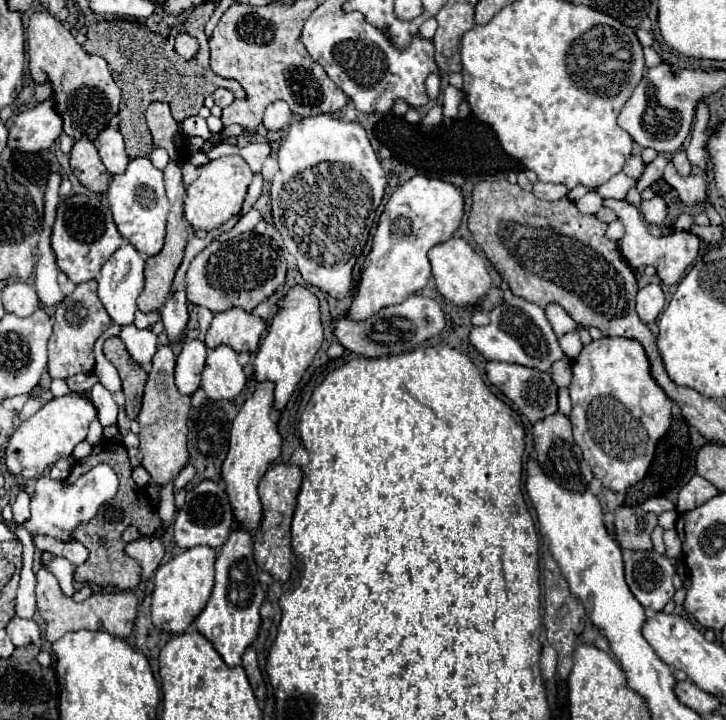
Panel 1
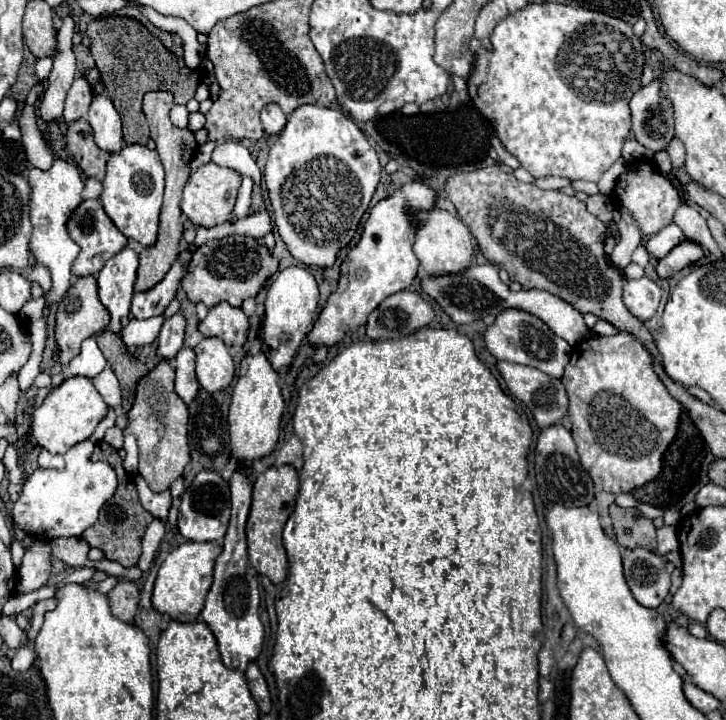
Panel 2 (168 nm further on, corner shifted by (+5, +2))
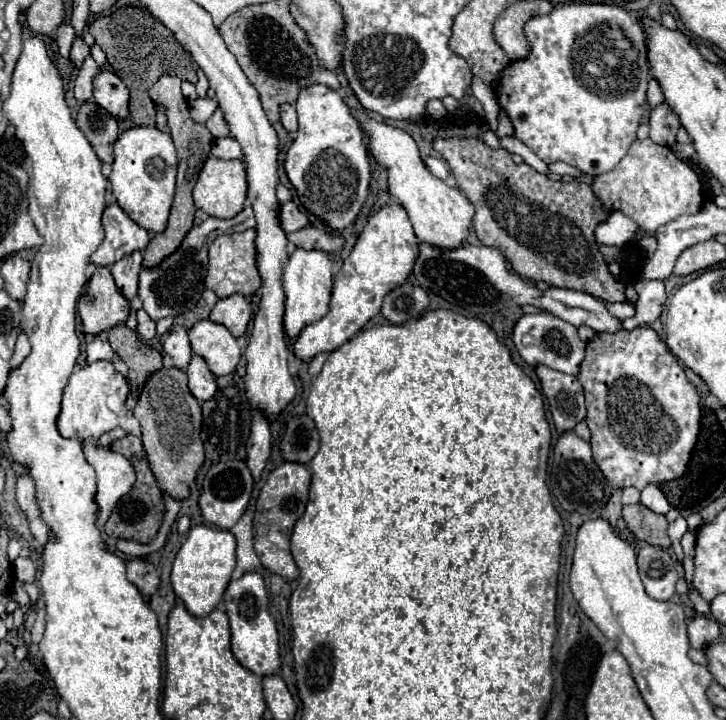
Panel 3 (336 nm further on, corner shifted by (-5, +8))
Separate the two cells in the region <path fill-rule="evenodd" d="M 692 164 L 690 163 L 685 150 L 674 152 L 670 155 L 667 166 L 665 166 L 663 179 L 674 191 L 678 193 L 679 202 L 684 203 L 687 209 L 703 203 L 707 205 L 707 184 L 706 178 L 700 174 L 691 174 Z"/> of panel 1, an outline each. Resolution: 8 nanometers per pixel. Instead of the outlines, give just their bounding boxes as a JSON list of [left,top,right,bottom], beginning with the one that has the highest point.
[[670,149,692,176],[663,158,710,210]]

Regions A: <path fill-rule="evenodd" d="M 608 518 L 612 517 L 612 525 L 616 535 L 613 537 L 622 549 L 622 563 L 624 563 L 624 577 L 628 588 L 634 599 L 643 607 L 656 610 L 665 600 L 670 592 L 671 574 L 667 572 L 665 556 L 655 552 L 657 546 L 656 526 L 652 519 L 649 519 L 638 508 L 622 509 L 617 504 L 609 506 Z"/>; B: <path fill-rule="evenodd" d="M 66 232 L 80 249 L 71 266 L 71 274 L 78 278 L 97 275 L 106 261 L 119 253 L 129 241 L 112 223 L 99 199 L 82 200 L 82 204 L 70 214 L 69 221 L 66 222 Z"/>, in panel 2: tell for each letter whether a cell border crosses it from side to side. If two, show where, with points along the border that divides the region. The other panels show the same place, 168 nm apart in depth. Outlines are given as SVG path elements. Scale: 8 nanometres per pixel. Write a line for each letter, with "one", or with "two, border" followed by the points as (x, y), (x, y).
A: two, border (625, 548), (640, 547), (654, 551)
B: one

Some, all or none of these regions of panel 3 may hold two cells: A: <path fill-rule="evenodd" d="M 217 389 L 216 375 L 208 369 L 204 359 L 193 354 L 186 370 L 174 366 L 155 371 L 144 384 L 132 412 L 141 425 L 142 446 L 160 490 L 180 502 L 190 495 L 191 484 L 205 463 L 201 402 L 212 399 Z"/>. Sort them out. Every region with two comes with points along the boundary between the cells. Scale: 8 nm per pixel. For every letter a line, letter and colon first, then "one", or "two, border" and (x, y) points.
A: two, border (185, 370), (187, 386), (200, 402)

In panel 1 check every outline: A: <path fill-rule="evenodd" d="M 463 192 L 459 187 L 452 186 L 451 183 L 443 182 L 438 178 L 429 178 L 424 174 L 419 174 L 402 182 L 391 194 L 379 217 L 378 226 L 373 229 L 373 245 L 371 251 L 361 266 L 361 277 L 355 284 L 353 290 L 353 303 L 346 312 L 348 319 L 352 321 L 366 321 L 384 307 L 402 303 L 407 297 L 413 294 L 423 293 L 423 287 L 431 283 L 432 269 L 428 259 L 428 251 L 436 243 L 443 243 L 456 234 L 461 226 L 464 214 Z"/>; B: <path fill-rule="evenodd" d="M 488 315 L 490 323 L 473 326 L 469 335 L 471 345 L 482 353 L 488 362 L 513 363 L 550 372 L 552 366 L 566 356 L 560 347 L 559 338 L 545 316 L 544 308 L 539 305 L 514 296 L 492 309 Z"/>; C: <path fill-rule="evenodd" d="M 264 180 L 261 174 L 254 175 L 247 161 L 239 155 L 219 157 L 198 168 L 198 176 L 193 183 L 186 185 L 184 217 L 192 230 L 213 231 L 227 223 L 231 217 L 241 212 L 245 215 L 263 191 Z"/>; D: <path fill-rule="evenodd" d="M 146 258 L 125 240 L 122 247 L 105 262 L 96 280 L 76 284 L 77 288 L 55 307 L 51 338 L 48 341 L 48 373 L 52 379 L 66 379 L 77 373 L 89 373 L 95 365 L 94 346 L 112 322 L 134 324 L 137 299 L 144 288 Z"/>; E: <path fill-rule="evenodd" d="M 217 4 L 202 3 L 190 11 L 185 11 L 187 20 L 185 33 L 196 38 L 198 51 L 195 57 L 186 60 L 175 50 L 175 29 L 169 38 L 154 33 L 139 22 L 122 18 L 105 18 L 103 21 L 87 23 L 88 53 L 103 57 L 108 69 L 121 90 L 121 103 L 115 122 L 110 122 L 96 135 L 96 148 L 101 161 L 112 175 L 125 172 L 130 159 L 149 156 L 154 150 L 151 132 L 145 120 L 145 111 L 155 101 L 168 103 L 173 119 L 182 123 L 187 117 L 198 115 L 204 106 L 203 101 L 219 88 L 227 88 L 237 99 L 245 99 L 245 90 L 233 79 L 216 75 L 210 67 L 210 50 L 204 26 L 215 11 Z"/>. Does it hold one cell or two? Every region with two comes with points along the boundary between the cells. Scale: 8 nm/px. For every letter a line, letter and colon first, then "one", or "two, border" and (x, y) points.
A: one
B: one
C: two, border (254, 175), (248, 184), (240, 211)
D: two, border (96, 280), (97, 296), (112, 321)
E: two, border (116, 122), (122, 134), (125, 152), (130, 158)

